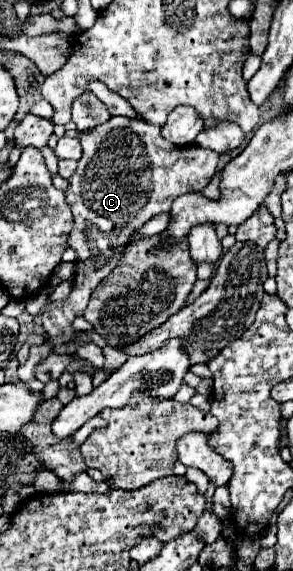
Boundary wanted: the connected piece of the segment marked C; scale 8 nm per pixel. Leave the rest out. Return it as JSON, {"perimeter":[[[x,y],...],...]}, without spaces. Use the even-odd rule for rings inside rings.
{"perimeter":[[[111,117],[107,123],[87,129],[81,133],[83,157],[79,167],[69,179],[69,189],[65,191],[67,203],[75,219],[73,231],[69,235],[69,247],[77,253],[73,291],[65,301],[51,301],[41,315],[43,329],[49,333],[49,341],[33,345],[27,360],[20,364],[17,373],[32,392],[41,392],[43,383],[35,377],[35,367],[41,359],[52,354],[62,343],[75,341],[79,345],[91,343],[87,333],[77,333],[73,329],[75,317],[83,315],[89,297],[97,283],[113,271],[115,265],[99,265],[95,261],[115,261],[121,257],[123,247],[129,237],[143,227],[151,217],[169,211],[173,199],[185,193],[199,193],[215,175],[219,153],[203,149],[197,145],[173,147],[161,137],[161,127],[151,125],[143,119]]]}

